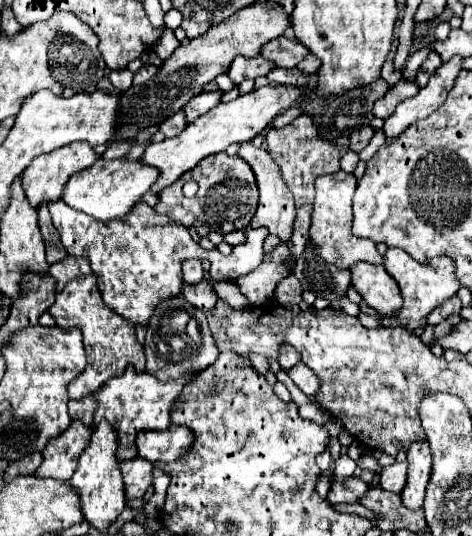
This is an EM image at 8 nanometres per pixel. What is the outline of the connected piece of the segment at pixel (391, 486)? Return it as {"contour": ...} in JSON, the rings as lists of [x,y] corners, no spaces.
{"contour":[[[402,462],[402,464],[392,464],[392,466],[386,466],[380,474],[380,486],[384,490],[390,490],[390,492],[396,492],[400,494],[404,484],[406,484],[406,468],[408,464]]]}

